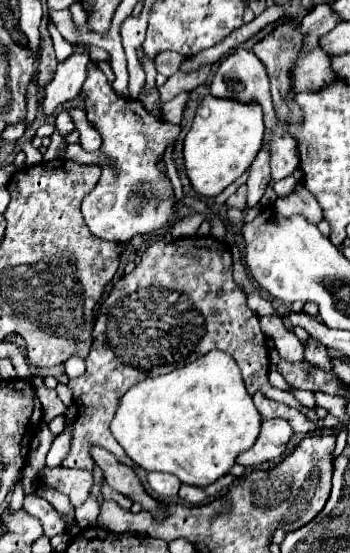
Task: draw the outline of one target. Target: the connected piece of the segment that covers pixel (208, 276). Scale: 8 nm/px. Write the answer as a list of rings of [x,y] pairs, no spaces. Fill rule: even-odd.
[[[178,238],[178,240],[156,240],[150,242],[148,248],[140,256],[140,264],[134,268],[134,272],[124,274],[108,292],[104,302],[98,308],[96,324],[92,330],[92,346],[86,356],[86,372],[80,378],[74,378],[68,382],[74,402],[78,406],[78,420],[74,422],[72,428],[72,442],[70,442],[70,452],[64,458],[62,466],[64,468],[82,468],[82,470],[92,470],[94,460],[90,456],[90,446],[98,444],[110,450],[122,464],[134,466],[132,460],[124,454],[120,444],[114,440],[110,432],[110,420],[114,418],[114,412],[118,408],[120,396],[134,386],[136,382],[160,374],[168,374],[180,366],[186,366],[188,362],[208,354],[210,350],[222,350],[228,352],[236,364],[242,370],[242,378],[246,382],[246,390],[250,394],[262,392],[266,398],[288,404],[304,412],[310,420],[316,420],[314,408],[302,406],[292,392],[276,390],[268,382],[268,346],[266,346],[266,336],[260,330],[260,322],[256,314],[248,308],[246,304],[246,294],[236,288],[236,282],[232,278],[232,258],[230,250],[224,242],[218,242],[216,238]]]

